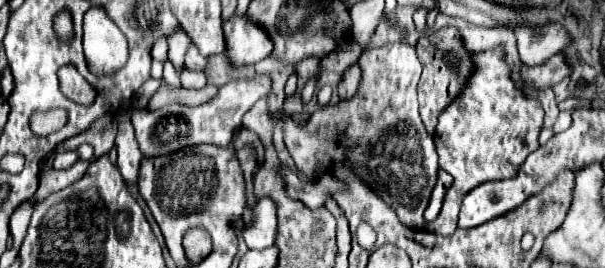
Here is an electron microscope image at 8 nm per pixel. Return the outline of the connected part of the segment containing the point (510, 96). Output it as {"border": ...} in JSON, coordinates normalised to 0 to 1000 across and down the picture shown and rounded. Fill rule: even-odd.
{"border":[[[828,187],[782,201],[782,224],[788,246],[785,276],[752,381],[732,410],[716,500],[726,619],[749,657],[749,694],[736,724],[722,821],[706,836],[706,858],[732,881],[755,858],[755,799],[765,724],[805,672],[851,664],[868,590],[891,552],[888,515],[898,463],[898,403],[888,373],[871,366],[845,299]]]}

